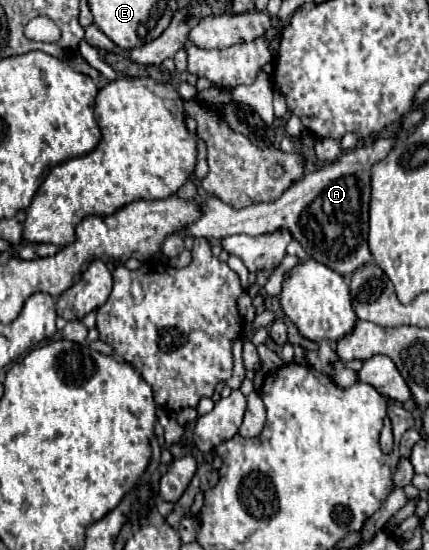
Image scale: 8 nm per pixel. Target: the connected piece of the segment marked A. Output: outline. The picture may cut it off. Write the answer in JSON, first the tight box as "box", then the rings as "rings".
{"box":[176,135,396,277],"rings":[[[396,135],[376,137],[344,151],[340,159],[330,165],[316,169],[314,173],[304,175],[292,187],[288,187],[276,201],[252,203],[242,209],[234,209],[218,197],[206,197],[200,201],[200,217],[184,229],[176,231],[184,237],[206,237],[222,239],[230,235],[266,235],[286,229],[294,241],[298,241],[306,255],[318,263],[334,269],[342,277],[352,275],[356,269],[372,261],[366,233],[368,233],[368,203],[370,203],[370,169],[374,163],[382,161],[394,147]]]}

